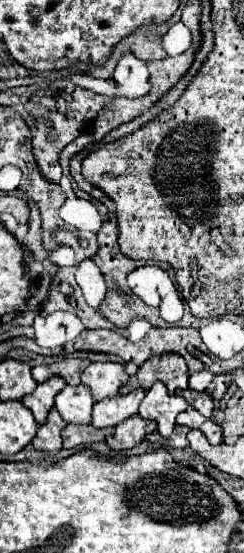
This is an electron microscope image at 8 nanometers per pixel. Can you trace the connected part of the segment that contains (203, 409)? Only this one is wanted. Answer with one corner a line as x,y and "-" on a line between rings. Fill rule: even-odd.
186,389
186,391
178,393
178,395
182,395
182,397
188,401
188,405
192,405
192,407
194,407
196,411
200,411
204,417
210,417
210,415
212,415
212,409
214,409
214,401
212,401
212,397
210,397
206,391
198,393
198,391

